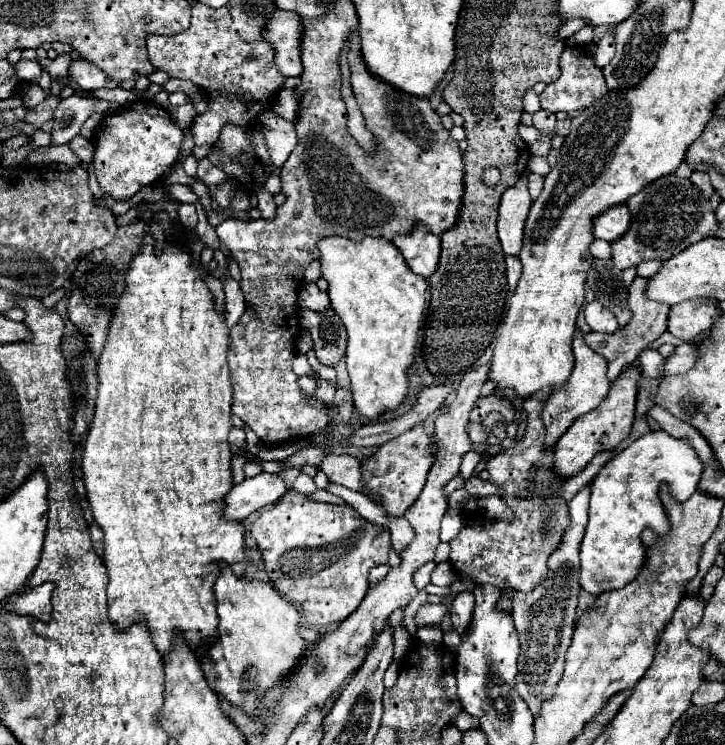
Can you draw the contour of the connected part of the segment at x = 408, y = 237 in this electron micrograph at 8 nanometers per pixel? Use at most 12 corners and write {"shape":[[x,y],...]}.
{"shape":[[419,221],[393,243],[413,273],[429,277],[439,261],[441,239]]}

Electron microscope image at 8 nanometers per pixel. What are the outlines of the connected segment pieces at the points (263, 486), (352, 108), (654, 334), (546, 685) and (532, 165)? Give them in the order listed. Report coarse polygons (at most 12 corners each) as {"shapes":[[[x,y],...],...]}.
{"shapes":[[[259,473],[235,485],[223,505],[227,521],[277,503],[279,475]],[[349,67],[343,69],[341,93],[347,105],[349,133],[365,151],[373,149],[373,135],[365,129],[361,111],[349,85]],[[645,279],[629,287],[633,313],[611,335],[587,333],[585,341],[609,363],[615,379],[661,333],[669,305],[645,297]],[[591,485],[571,525],[549,577],[513,591],[521,643],[515,689],[535,715],[561,679],[573,633],[579,545]],[[531,157],[529,169],[543,175],[551,171],[547,159]]]}

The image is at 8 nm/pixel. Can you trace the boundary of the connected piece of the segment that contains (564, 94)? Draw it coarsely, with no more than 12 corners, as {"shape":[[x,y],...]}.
{"shape":[[567,47],[541,109],[575,113],[607,93],[587,47]]}

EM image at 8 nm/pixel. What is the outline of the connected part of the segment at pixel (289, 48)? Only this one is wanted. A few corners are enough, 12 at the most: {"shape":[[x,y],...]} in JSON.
{"shape":[[275,11],[263,39],[275,51],[285,77],[303,71],[299,55],[301,21]]}

